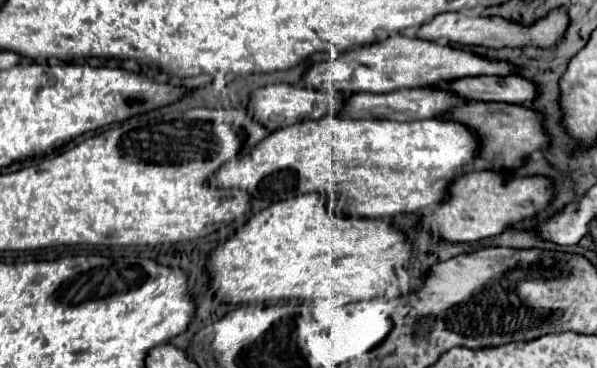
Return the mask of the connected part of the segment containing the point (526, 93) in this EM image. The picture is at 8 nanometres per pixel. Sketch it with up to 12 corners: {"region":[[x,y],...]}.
{"region":[[468,76],[448,84],[464,100],[520,104],[536,86],[520,76]]}

